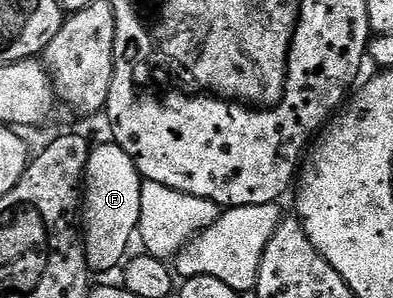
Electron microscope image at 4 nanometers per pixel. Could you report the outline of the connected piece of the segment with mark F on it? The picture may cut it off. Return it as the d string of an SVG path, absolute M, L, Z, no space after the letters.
M115 143L93 146L89 150L87 171L82 186L80 225L84 254L89 272L106 273L125 260L128 245L134 239L141 217L143 178L126 151Z

